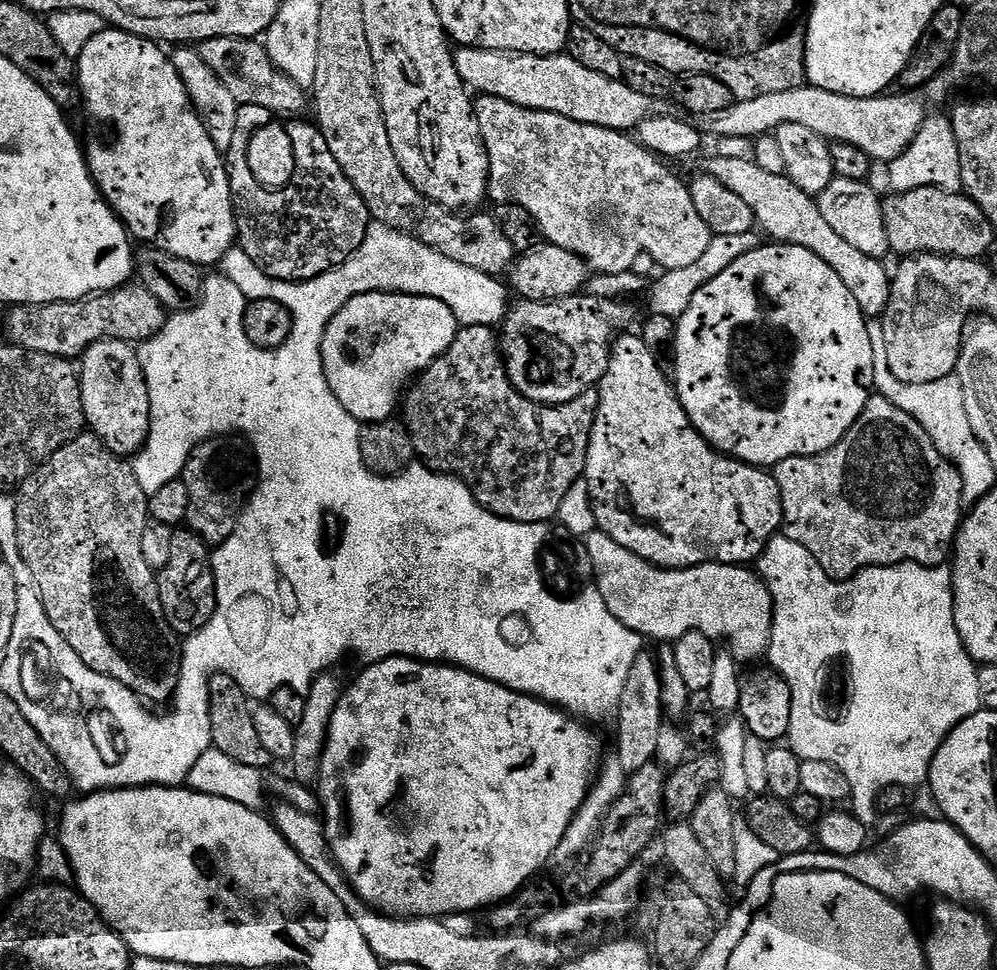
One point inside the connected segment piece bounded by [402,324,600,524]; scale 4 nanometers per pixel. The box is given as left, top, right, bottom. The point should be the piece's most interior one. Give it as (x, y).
(466, 419)

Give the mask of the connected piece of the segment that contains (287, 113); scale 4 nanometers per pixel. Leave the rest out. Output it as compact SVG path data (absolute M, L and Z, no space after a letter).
M210 38L198 46L202 58L216 71L218 78L234 94L237 105L253 104L262 106L272 112L276 118L296 118L305 107L309 107L310 100L305 89L299 88L290 77L282 74L274 66L270 54L265 50L259 39L246 38Z

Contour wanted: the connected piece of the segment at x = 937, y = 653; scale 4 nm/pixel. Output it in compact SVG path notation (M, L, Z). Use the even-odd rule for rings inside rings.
M777 534L764 545L764 553L758 561L758 575L767 584L772 595L772 645L768 647L766 660L771 667L786 678L792 695L792 721L786 737L787 747L791 748L795 756L801 761L817 760L818 762L830 762L842 774L846 774L846 782L850 782L852 794L850 797L850 812L855 817L862 818L864 824L874 824L878 811L876 800L880 792L886 787L895 784L911 786L911 784L923 785L928 778L928 771L932 765L932 759L937 750L942 746L944 739L953 732L958 725L974 713L981 711L980 677L978 665L971 654L965 650L962 638L958 634L958 626L954 622L954 594L952 593L951 567L923 568L920 564L891 564L885 568L863 568L856 576L849 580L832 580L818 566L814 554L806 550L806 546L798 546L788 536ZM856 655L857 662L852 661Z

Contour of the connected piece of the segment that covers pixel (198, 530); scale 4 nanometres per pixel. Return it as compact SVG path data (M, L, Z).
M225 434L204 440L184 463L182 478L186 482L186 491L190 493L187 527L194 534L201 536L205 544L209 546L218 546L222 542L226 542L226 538L230 538L234 534L234 526L238 526L242 510L247 504L249 496L252 495L258 479L258 465L254 459L251 444L239 434Z

